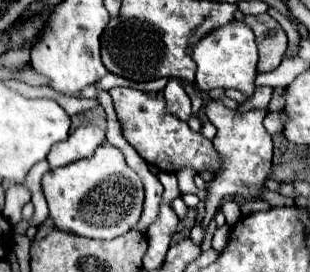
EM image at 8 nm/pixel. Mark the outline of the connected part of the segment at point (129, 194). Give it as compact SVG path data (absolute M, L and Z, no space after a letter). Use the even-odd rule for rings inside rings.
M108 143L100 145L88 159L48 171L42 177L42 189L56 229L92 239L114 239L134 229L144 203L140 177L126 165L124 155ZM120 181L128 185L122 187Z

